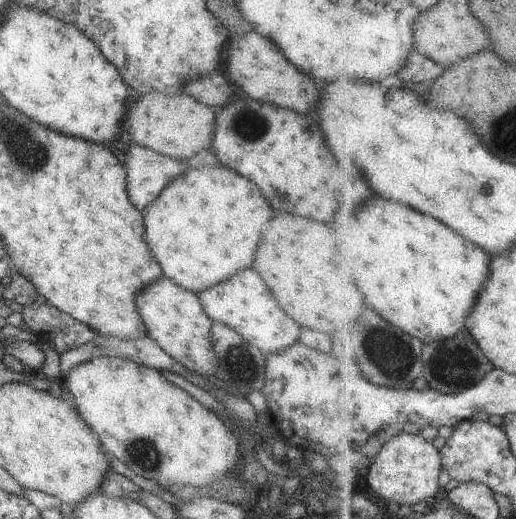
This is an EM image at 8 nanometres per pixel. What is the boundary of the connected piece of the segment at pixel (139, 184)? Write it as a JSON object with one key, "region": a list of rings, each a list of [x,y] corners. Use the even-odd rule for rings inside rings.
{"region":[[[132,144],[125,157],[126,193],[141,212],[166,184],[188,167],[183,161],[163,156],[150,148]]]}

